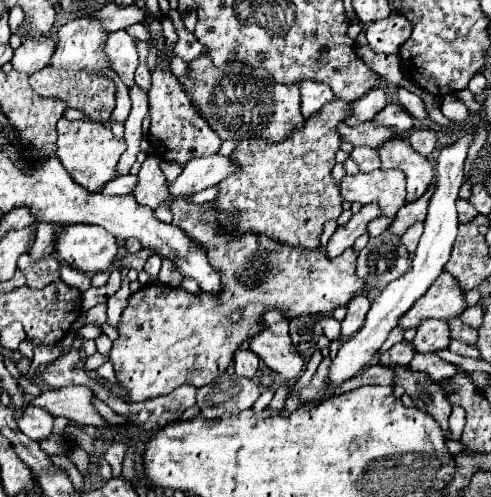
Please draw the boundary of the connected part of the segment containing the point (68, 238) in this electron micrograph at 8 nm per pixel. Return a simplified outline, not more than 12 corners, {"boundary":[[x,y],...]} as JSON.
{"boundary":[[61,225],[59,261],[99,273],[117,259],[117,239],[91,225]]}

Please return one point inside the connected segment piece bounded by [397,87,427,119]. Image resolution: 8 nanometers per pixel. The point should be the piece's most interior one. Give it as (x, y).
(407, 100)

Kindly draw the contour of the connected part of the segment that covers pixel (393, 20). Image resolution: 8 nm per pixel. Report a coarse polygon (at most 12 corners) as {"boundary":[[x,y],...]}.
{"boundary":[[403,15],[367,27],[375,53],[399,53],[411,35]]}

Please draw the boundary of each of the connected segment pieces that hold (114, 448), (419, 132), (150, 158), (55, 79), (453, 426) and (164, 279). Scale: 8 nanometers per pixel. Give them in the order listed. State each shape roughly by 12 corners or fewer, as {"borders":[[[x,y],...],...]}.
{"borders":[[[113,441],[105,453],[113,477],[121,477],[125,441]],[[413,129],[407,141],[417,153],[429,157],[437,137],[429,129]],[[147,155],[135,199],[151,209],[171,205],[161,159]],[[51,67],[29,75],[41,97],[107,123],[117,87],[105,75]],[[453,407],[449,417],[450,439],[460,440],[464,409]],[[163,261],[159,283],[181,287],[183,275],[171,271],[171,263]]]}

